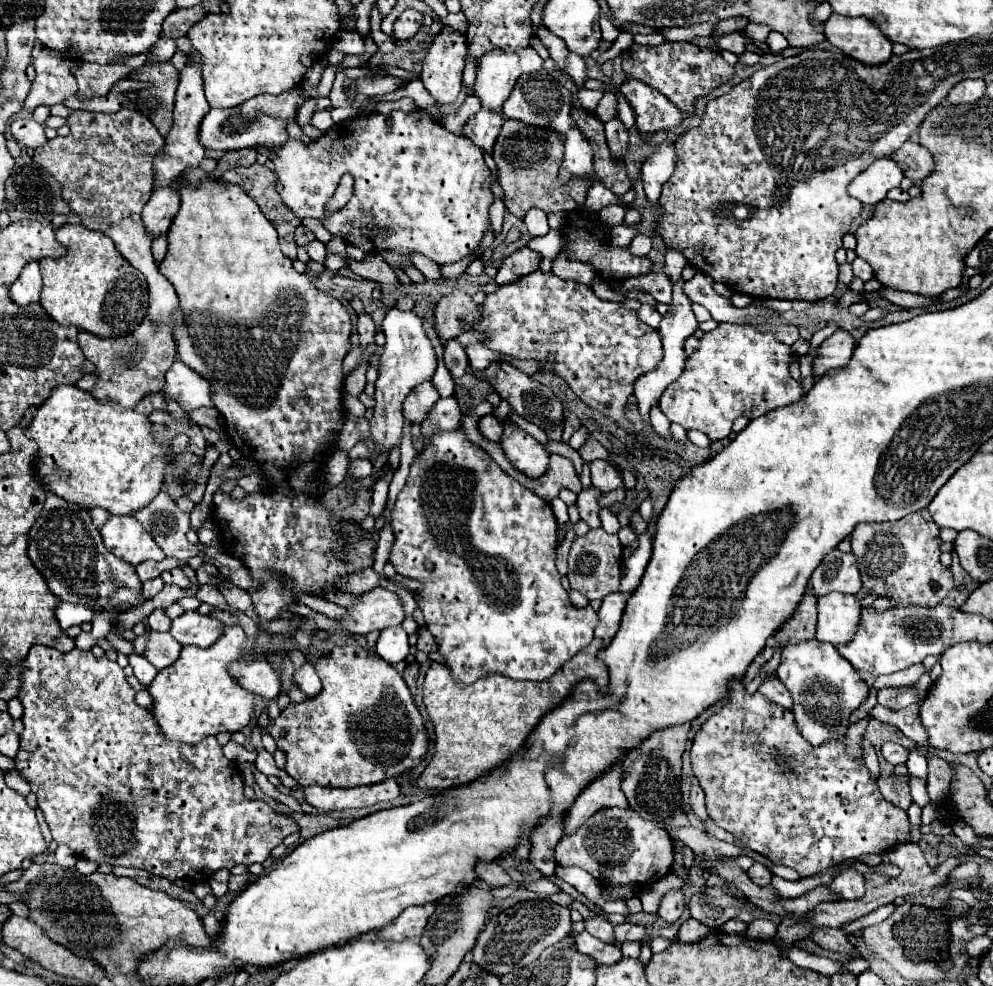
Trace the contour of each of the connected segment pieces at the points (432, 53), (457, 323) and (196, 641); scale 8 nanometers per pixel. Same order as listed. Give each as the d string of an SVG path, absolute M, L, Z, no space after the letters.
M444 27L432 41L420 79L438 103L454 103L462 91L462 71L466 65L464 31Z
M454 291L452 295L444 297L438 307L436 307L436 333L440 337L440 341L450 341L452 337L456 337L458 333L464 331L462 327L462 317L474 317L478 315L478 305L472 301L470 295L462 293L462 291Z
M186 611L182 617L172 621L170 635L180 645L210 647L224 633L224 625L210 615L200 615L196 611Z

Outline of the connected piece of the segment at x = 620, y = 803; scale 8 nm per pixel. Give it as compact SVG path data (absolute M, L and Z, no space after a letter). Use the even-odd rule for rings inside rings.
M620 763L614 765L614 767L612 767L608 773L604 773L602 777L598 777L596 783L590 783L590 785L578 795L578 799L574 801L570 813L568 813L566 821L564 821L564 835L562 835L562 839L564 839L566 835L572 835L574 829L582 827L582 823L584 823L588 817L592 817L598 809L610 809L610 807L628 807L628 803L626 803L626 799L624 799L624 793L620 791Z

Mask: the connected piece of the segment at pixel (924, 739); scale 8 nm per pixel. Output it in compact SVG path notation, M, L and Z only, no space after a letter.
M912 703L900 711L892 711L892 709L886 709L882 705L876 705L871 710L870 716L897 727L908 738L916 741L918 747L928 747L928 733L920 723L918 703Z

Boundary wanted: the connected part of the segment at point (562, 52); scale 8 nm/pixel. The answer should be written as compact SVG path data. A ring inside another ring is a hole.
M534 25L534 33L542 39L542 43L546 45L546 49L550 51L550 57L558 63L558 67L560 67L560 71L564 71L564 63L566 63L566 57L568 57L568 49L566 49L566 45L564 45L564 41L560 41L560 37L556 37L556 35L552 35L548 29L544 29L544 27L536 27Z

